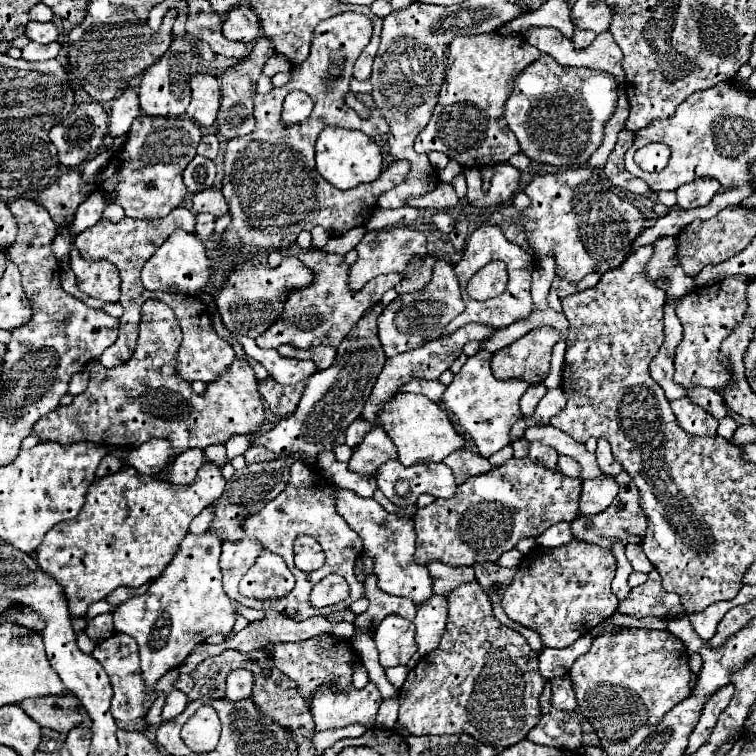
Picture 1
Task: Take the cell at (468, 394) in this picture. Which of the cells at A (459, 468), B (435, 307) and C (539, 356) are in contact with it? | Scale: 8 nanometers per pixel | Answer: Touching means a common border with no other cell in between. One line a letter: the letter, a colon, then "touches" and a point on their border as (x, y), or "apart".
A: touches (480, 454)
B: apart
C: touches (504, 378)

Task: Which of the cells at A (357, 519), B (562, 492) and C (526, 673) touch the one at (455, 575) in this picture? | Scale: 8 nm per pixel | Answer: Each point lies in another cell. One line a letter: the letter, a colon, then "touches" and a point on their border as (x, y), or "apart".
A: touches (431, 578)
B: touches (449, 564)
C: touches (459, 585)

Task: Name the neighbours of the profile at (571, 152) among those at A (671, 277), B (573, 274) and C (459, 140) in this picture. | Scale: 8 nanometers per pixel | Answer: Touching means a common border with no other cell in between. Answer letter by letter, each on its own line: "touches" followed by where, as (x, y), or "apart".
A: apart
B: touches (571, 167)
C: touches (507, 99)

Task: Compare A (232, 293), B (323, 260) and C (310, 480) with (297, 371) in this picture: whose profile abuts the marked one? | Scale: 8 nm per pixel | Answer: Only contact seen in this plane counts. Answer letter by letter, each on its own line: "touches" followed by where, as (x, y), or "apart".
A: touches (241, 334)
B: touches (262, 346)
C: apart

